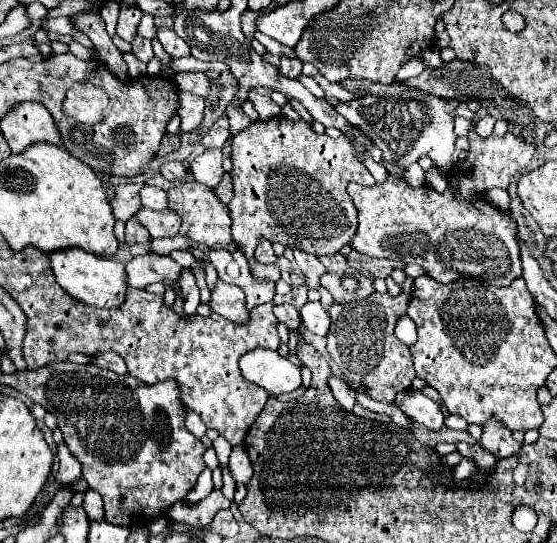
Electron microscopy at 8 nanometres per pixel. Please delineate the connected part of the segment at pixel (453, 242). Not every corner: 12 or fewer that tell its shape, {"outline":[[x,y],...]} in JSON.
{"outline":[[476,137],[448,187],[350,183],[370,257],[442,283],[522,275],[516,219],[486,201],[536,145]]}

